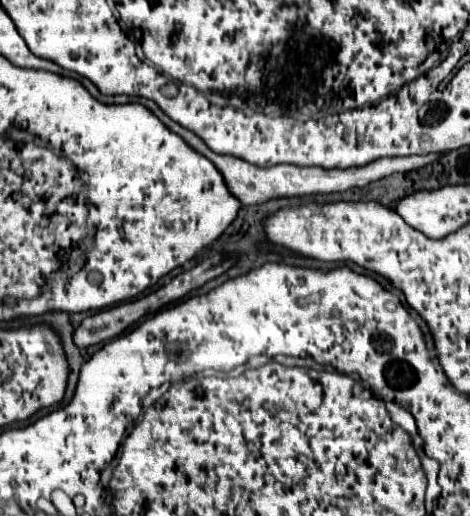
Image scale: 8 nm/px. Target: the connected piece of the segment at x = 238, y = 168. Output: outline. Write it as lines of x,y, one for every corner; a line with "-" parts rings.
87,79
81,81
87,91
101,103
141,103
145,105
147,109
151,109
169,129
173,129
177,135
181,135
189,145
195,147
195,151
199,151
201,155
205,155
209,161
215,163
215,167
223,173
225,181
227,181
227,187
229,191
243,203
243,205
261,205
261,203
267,203
271,199
281,199
281,197
305,197
305,195
329,195
329,193
341,193
341,191
347,191
351,187
365,187
373,181
379,181
383,177
389,177
393,173
409,173
409,171
415,171
415,169
421,169
433,161
437,161
437,157
441,157
441,153
429,153
429,155
409,155
409,157
385,157
385,159
377,159
365,167
349,167
349,169
321,169
321,167
297,167
297,165
277,165
277,167
271,167
271,169
263,169
263,167
257,167
257,165
251,165
243,159
237,159
237,157
231,157
231,155
219,155
215,151
211,151
195,133
191,133
189,129
181,127
179,123
175,123
171,117
167,117
159,105
151,99
145,99
145,97
131,97
131,95
113,95
113,97
107,97
107,95
101,95
99,89

